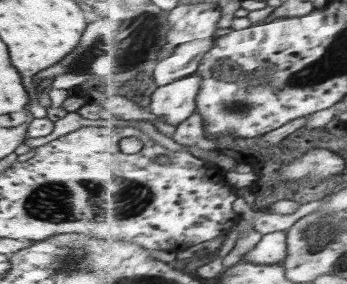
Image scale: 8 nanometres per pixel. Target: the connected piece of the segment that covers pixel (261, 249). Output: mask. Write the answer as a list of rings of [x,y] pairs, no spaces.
[[[277,231],[264,233],[263,239],[253,251],[249,251],[244,261],[256,264],[279,264],[283,263],[288,256],[288,232]]]

